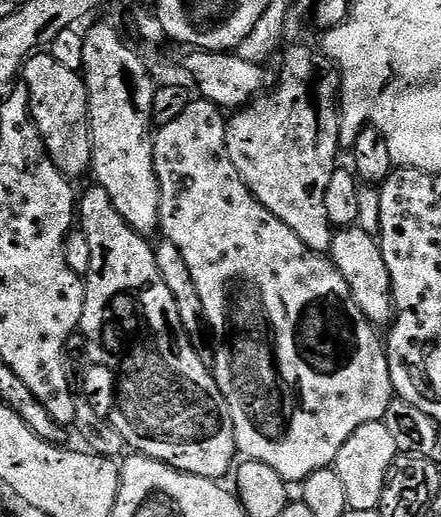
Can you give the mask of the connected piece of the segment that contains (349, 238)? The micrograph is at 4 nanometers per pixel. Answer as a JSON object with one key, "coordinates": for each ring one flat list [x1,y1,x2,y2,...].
{"coordinates":[[358,226,333,231,330,259,333,266,342,274,342,278,346,278,346,286,350,286,354,302,358,302,358,310,366,314,369,322,373,326,391,325,394,319,392,283,390,270,386,270,386,258,382,258,379,239,366,234,366,230]]}

